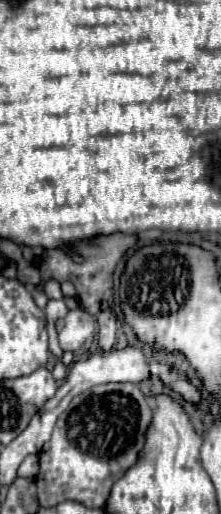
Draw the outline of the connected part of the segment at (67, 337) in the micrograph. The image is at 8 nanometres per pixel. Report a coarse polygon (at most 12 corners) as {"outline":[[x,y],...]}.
{"outline":[[83,309],[55,323],[63,351],[77,351],[97,329]]}

